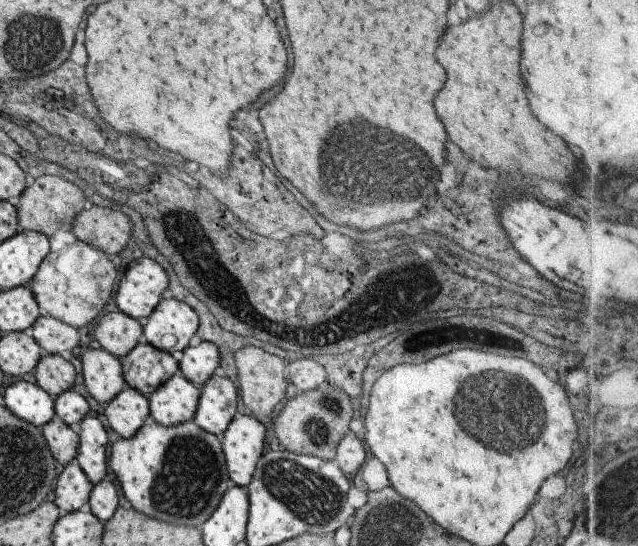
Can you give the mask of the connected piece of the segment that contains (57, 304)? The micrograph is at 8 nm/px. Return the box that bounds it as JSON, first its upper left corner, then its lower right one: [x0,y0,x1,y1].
[28,240,116,329]

